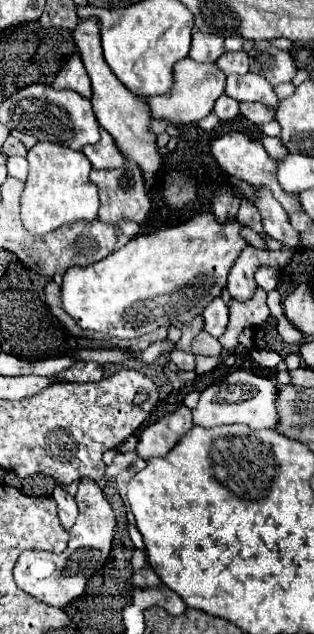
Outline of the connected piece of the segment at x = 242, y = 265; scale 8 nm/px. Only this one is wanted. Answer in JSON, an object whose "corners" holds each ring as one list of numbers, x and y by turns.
{"corners":[[247,245,241,255,237,257,235,265,229,271,229,281,227,281,227,289,231,293,233,299,247,299,253,295,253,289,257,287,255,283,255,271,259,267,273,267,273,269,283,269,291,257,293,257,295,249,279,249,279,251,265,251,265,249,257,249,253,245]]}

